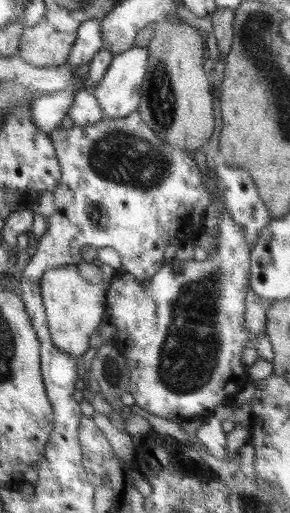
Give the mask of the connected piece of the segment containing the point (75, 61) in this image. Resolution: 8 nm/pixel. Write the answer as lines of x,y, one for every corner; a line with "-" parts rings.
102,18
87,20
79,26
76,40
65,64
77,67
90,63
91,59
102,50

